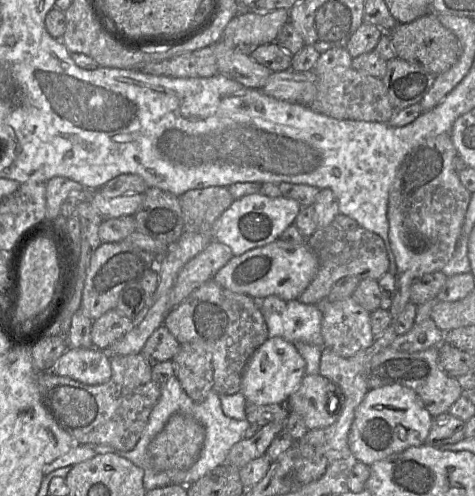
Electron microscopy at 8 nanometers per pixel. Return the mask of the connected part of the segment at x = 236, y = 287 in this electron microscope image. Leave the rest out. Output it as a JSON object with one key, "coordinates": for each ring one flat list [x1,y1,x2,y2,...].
{"coordinates":[[281,240,253,248,239,256,233,256,213,279,222,287,263,300,276,295,286,302,297,300,314,279,318,271,318,259,306,243,292,244]]}

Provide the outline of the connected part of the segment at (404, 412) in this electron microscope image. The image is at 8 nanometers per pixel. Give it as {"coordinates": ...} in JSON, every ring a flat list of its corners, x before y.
{"coordinates":[[388,385,367,392,355,411,348,444,357,461,371,466,393,453,426,444,432,416,418,395,402,385]]}

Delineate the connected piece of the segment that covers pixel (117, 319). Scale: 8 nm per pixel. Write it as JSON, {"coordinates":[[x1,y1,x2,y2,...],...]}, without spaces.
{"coordinates":[[115,309,109,310,92,323,93,346,107,350,131,328,131,324,131,319,119,314]]}

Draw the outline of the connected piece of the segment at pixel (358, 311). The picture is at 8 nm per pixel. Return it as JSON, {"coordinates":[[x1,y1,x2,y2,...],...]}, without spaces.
{"coordinates":[[353,297,327,303,322,312,323,347,339,356,350,357,374,342,370,313]]}

